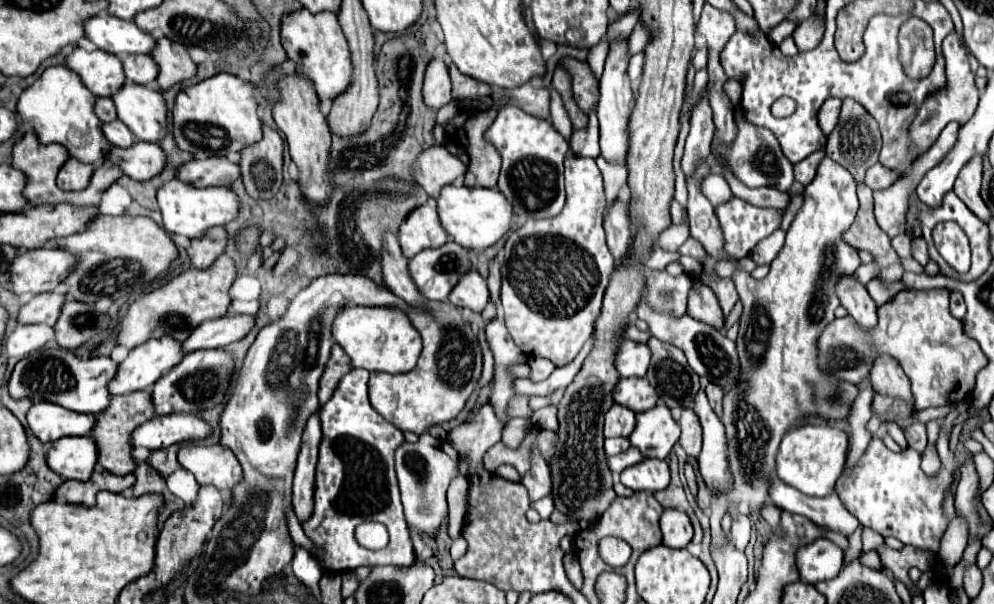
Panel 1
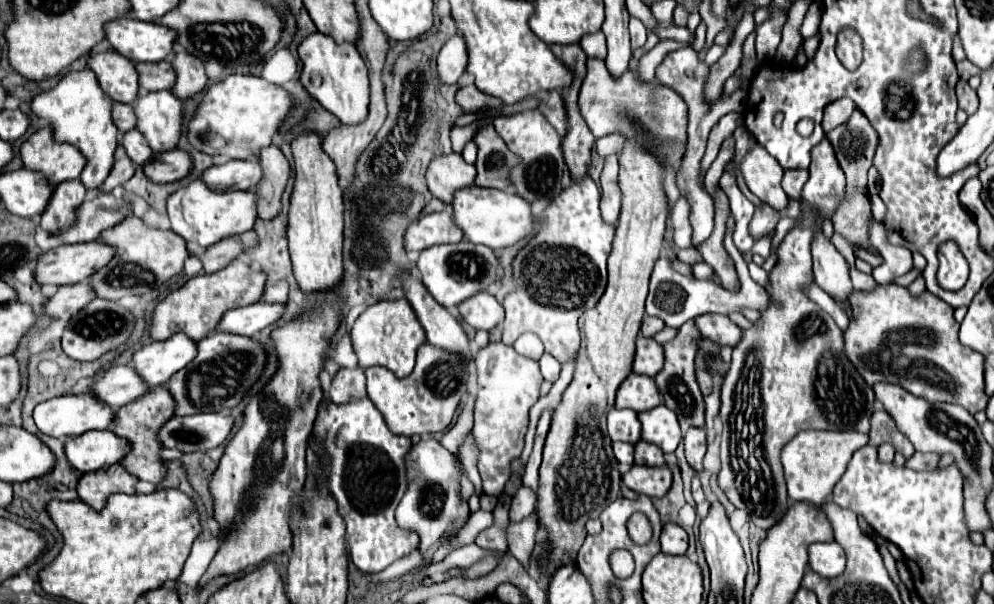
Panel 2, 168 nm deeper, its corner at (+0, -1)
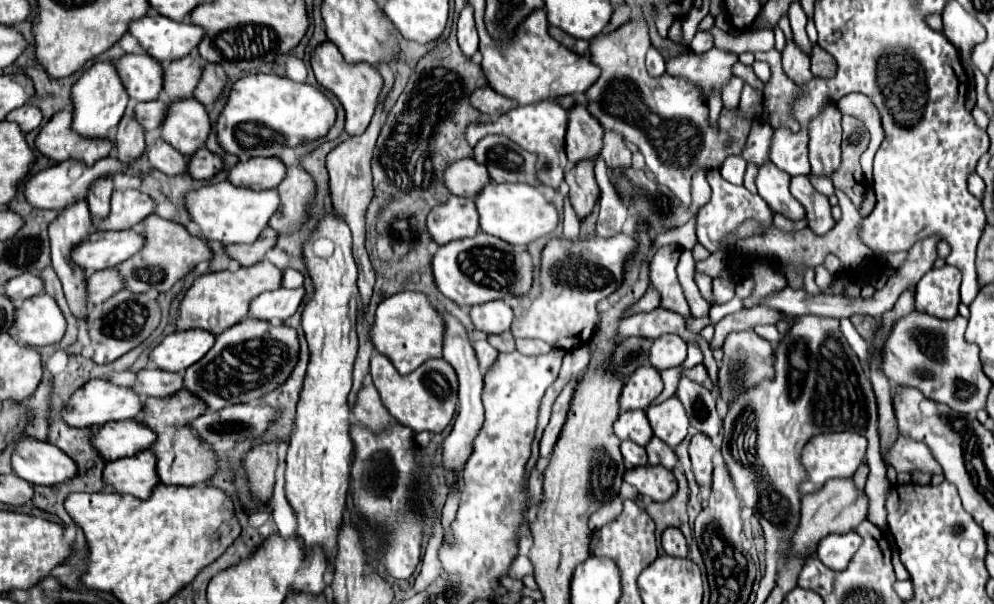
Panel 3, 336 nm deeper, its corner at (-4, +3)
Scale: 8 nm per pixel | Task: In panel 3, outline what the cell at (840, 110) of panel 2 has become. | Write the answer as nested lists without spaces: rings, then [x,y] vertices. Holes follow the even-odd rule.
[[[846,94],[836,106],[838,106],[840,114],[848,114],[848,116],[854,116],[854,118],[862,120],[868,126],[868,130],[870,130],[872,140],[870,140],[870,146],[868,146],[864,158],[860,158],[860,164],[864,168],[866,178],[872,180],[872,158],[874,158],[874,154],[876,154],[882,138],[884,138],[884,130],[880,126],[878,110],[870,102],[870,98],[862,96],[862,94]]]

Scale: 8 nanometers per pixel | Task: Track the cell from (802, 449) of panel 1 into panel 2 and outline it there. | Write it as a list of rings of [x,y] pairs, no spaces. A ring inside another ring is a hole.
[[[802,430],[782,450],[784,476],[788,484],[788,496],[792,500],[804,500],[812,504],[824,504],[834,490],[834,484],[846,472],[850,456],[868,442],[866,434],[860,432],[824,432],[824,430]]]

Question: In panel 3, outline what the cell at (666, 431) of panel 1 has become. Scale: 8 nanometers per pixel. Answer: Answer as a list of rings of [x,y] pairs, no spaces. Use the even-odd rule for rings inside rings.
[[[676,396],[668,398],[662,404],[654,404],[646,410],[646,416],[652,424],[654,436],[666,442],[670,448],[676,448],[688,434],[686,412]]]

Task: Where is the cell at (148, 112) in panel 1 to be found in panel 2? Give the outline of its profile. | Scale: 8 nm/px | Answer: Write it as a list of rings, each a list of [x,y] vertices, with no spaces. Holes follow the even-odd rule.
[[[140,92],[136,104],[138,130],[156,154],[178,148],[184,126],[184,104],[172,92]]]

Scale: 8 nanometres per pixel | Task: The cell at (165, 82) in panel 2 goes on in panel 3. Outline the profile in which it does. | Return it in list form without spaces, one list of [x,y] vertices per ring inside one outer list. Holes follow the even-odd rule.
[[[184,56],[180,60],[172,60],[170,64],[162,64],[164,68],[164,92],[176,100],[180,96],[192,96],[198,76],[202,72],[202,60],[194,60]]]

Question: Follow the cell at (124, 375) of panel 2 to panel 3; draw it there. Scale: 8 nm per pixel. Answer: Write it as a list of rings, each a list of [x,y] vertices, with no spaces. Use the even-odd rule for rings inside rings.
[[[144,368],[136,374],[136,380],[130,388],[142,398],[148,398],[148,396],[166,398],[182,388],[182,374],[162,372],[158,368]]]

